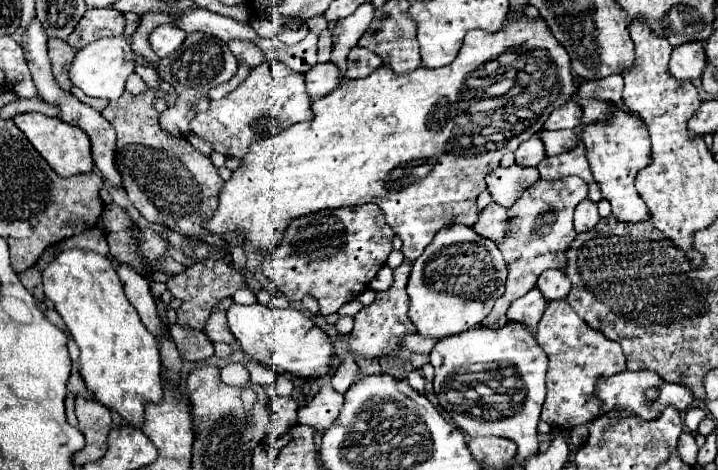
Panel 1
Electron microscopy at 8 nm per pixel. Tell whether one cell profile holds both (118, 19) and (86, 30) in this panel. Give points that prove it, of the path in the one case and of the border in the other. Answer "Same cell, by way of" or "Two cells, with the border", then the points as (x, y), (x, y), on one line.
Same cell, by way of (109, 22)

